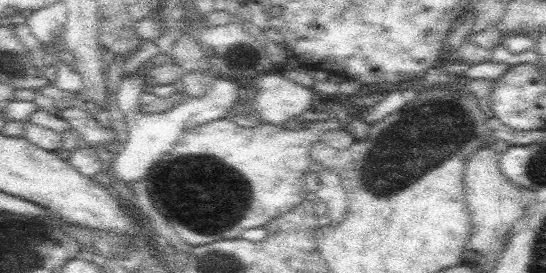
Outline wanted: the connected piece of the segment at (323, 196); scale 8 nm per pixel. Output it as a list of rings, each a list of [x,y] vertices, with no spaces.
[[[325,168],[318,174],[320,184],[314,194],[315,200],[317,203],[326,205],[327,215],[331,220],[329,225],[340,224],[348,210],[346,191],[342,186],[341,178],[338,173]]]

